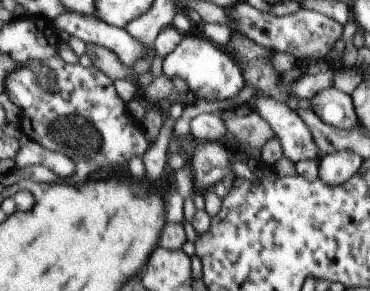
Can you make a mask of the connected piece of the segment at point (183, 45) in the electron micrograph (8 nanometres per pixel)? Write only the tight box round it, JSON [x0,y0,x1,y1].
[161,33,244,101]

